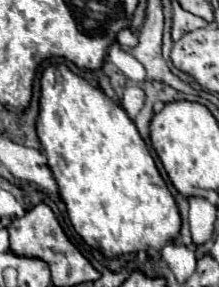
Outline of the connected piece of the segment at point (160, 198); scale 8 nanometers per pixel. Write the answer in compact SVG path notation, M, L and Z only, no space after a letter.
M66 63L48 65L40 77L40 113L36 119L36 129L48 157L48 167L58 183L60 197L66 203L68 217L76 233L90 247L100 249L106 257L118 257L140 249L146 251L148 247L160 251L178 235L180 215L176 201L156 169L156 163L134 121L100 87L94 87L80 75L72 73Z

